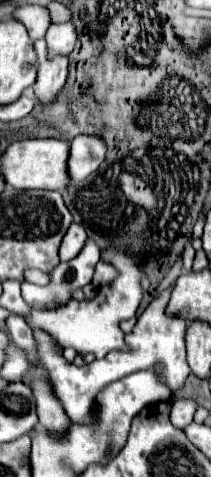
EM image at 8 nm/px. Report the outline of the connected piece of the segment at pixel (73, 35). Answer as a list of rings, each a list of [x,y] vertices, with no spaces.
[[[57,23],[51,25],[45,33],[45,41],[47,41],[47,51],[49,57],[57,57],[57,55],[69,55],[75,47],[77,41],[77,31],[73,27],[73,23]]]

